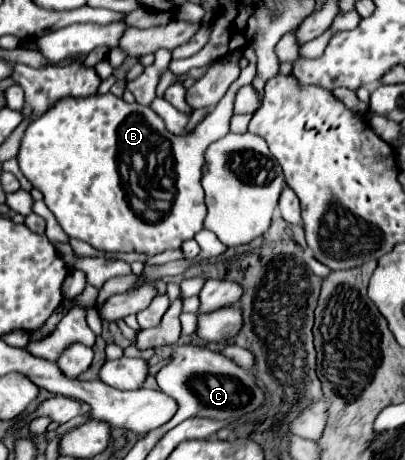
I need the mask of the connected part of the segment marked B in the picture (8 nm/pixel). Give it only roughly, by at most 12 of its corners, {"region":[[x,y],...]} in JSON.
{"region":[[112,94],[26,128],[20,168],[70,238],[178,250],[204,228],[202,152],[186,136]]}

